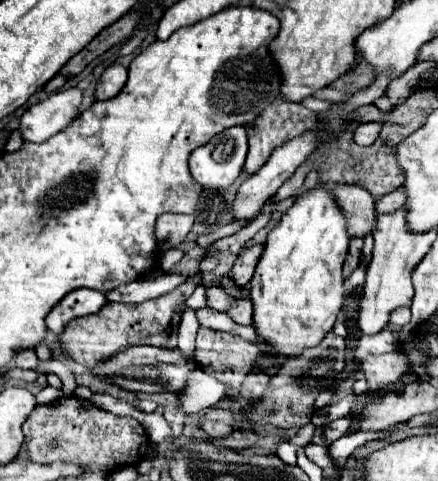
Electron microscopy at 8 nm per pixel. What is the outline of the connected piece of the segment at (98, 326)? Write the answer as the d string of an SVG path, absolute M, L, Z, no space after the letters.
M197 273L188 279L185 284L173 288L171 292L167 292L167 294L163 294L159 298L151 298L151 300L145 300L145 302L139 302L139 304L115 304L115 302L109 302L97 314L73 320L63 330L63 336L59 336L61 352L65 352L77 364L93 368L97 364L103 364L109 356L113 356L121 348L141 346L141 344L163 346L167 342L167 338L169 338L169 324L171 324L171 318L173 318L175 310L179 308L181 300L191 296L196 284L201 280L202 275Z

